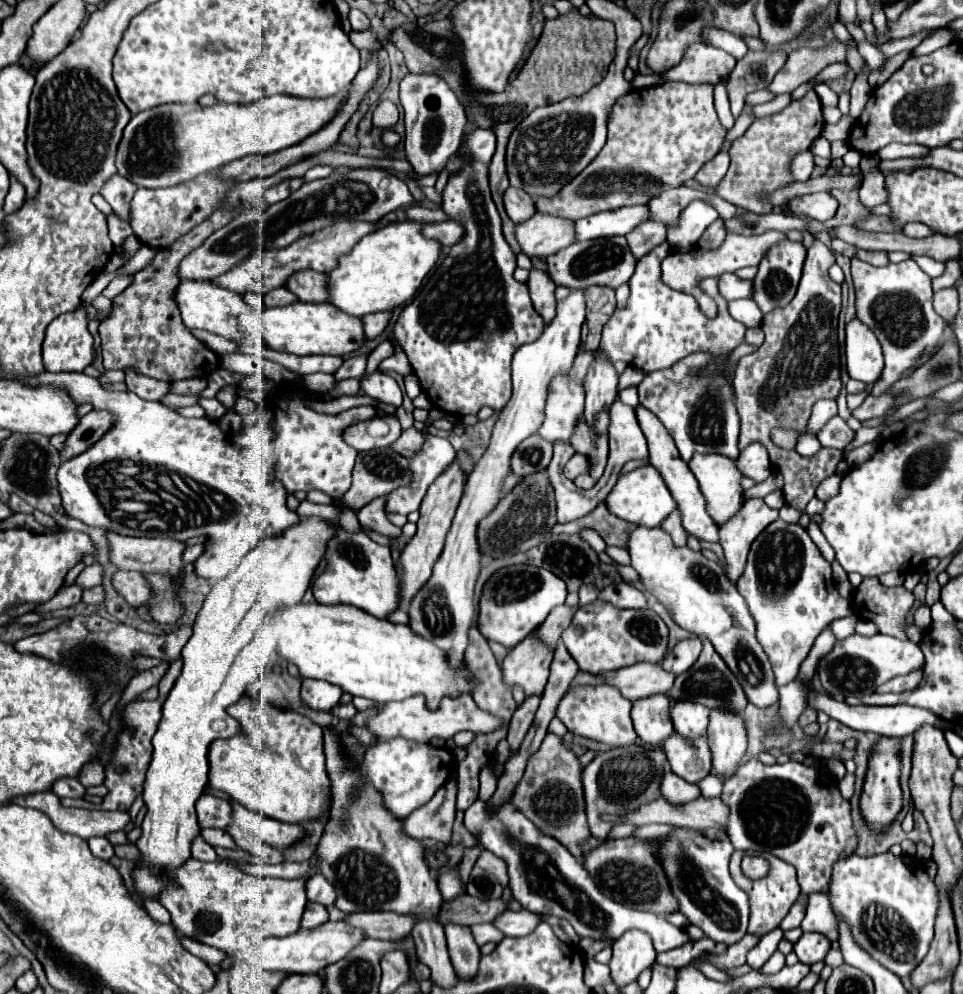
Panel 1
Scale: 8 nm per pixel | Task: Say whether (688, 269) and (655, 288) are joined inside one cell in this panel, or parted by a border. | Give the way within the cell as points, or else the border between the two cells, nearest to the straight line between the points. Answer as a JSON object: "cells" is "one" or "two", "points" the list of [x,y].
{"cells":"two","points":[[662,280],[672,290],[694,296],[701,308]]}

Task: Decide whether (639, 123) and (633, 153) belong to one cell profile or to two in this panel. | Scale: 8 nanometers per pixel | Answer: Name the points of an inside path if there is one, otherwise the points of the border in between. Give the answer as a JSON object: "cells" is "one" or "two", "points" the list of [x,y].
{"cells":"one","points":[[635,150]]}

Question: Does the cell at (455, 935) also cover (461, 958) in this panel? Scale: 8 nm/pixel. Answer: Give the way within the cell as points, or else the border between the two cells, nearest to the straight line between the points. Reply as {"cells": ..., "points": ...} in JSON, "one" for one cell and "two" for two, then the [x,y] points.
{"cells":"one","points":[[456,947]]}

